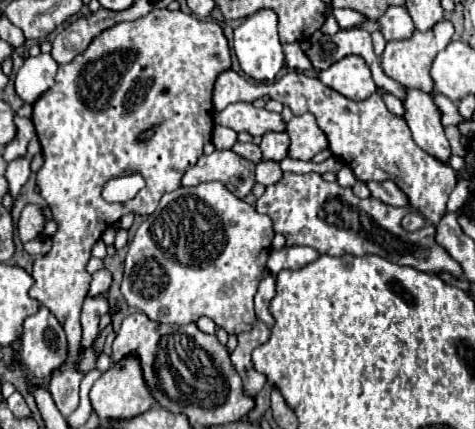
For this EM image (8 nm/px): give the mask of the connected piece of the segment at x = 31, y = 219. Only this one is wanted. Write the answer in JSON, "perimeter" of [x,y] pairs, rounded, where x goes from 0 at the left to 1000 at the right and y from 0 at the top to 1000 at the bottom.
{"perimeter":[[[57,478],[40,506],[40,520],[36,520],[36,538],[40,538],[40,552],[48,566],[65,562],[65,557],[78,557],[91,548],[91,534],[99,524],[99,506],[91,497],[91,483],[82,478]]]}

